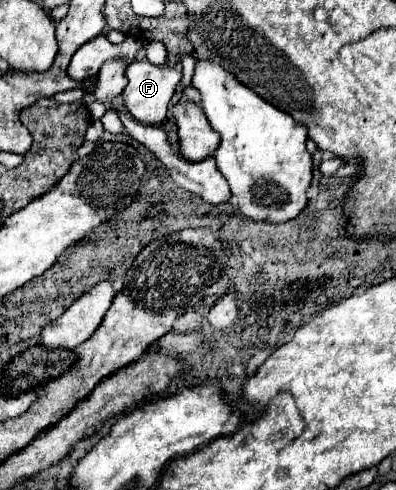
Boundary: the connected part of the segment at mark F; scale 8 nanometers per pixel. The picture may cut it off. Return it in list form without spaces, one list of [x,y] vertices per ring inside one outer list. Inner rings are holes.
[[[146,58],[134,60],[126,70],[126,78],[128,78],[128,86],[124,88],[124,104],[126,104],[128,112],[144,124],[160,124],[168,114],[170,98],[176,92],[176,86],[182,78],[182,64],[164,62],[160,66],[154,66]]]

